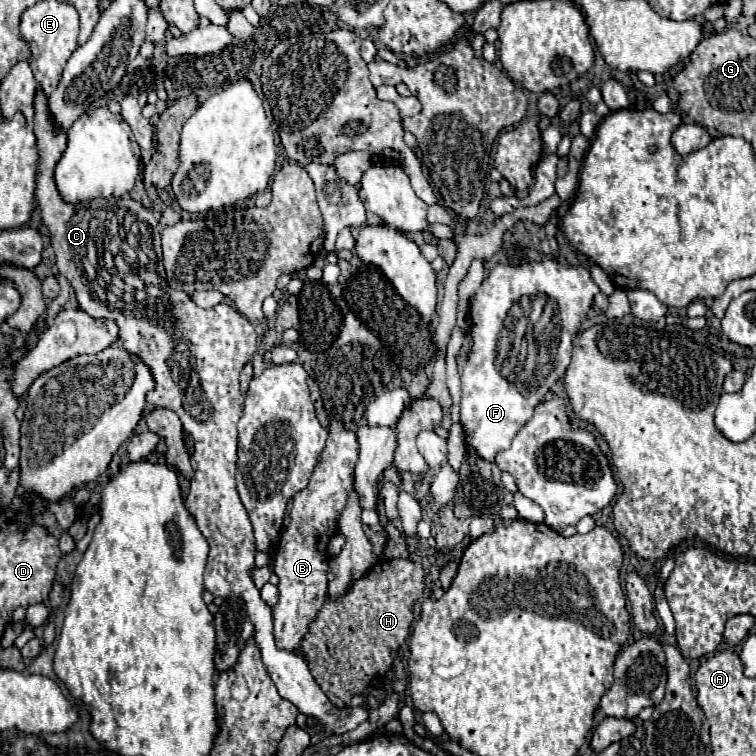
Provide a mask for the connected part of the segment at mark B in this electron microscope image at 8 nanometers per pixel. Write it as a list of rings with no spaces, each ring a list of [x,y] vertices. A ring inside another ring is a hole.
[[[331,419],[327,445],[317,461],[309,485],[295,495],[291,523],[281,534],[274,557],[273,572],[279,575],[279,601],[273,605],[275,643],[287,651],[299,651],[301,635],[317,617],[327,599],[327,543],[337,531],[337,515],[345,507],[349,487],[353,487],[353,469],[357,463],[357,435],[347,431],[341,421]]]

